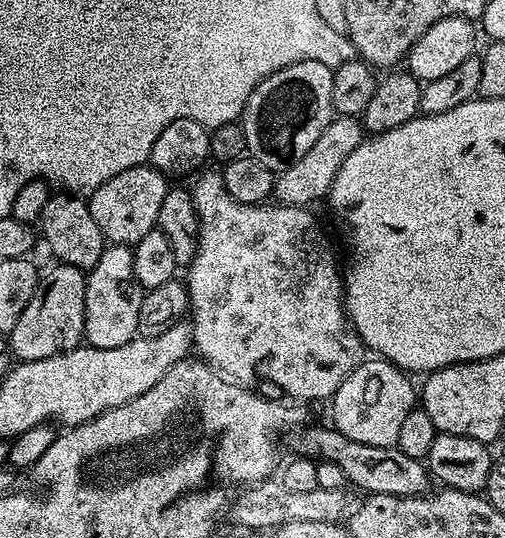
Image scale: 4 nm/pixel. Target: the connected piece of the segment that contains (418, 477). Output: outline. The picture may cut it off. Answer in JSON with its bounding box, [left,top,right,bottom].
[293,424,432,496]

